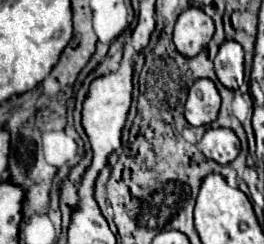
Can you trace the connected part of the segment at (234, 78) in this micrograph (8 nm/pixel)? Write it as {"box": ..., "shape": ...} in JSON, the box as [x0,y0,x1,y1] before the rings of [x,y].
{"box":[214,40,244,90],"shape":[[[224,40],[220,44],[220,50],[214,58],[214,70],[218,80],[230,88],[236,90],[242,84],[244,78],[244,50],[234,40]]]}

